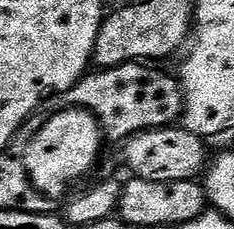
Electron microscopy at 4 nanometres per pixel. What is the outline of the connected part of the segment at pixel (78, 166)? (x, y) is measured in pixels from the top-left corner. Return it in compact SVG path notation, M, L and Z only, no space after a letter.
M67 108L57 111L39 128L23 150L22 157L34 188L47 199L56 200L72 183L91 170L102 144L104 133L98 118L89 109Z

